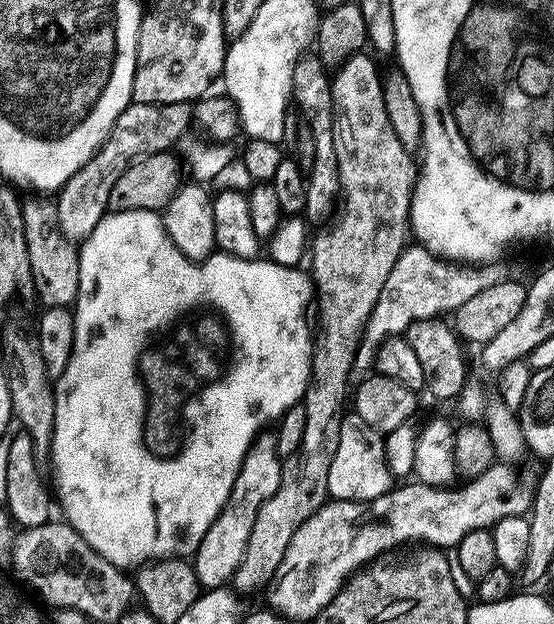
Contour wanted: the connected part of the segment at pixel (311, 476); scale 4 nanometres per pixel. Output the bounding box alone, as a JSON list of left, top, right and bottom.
[247,54,417,568]

